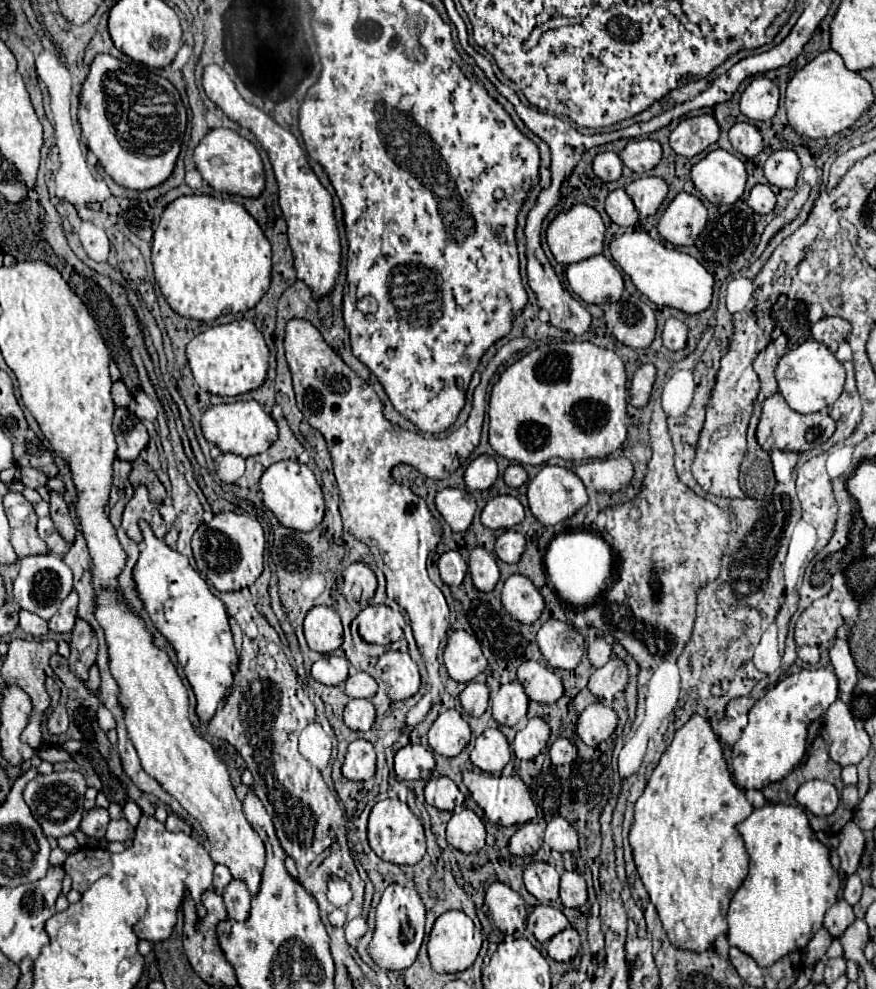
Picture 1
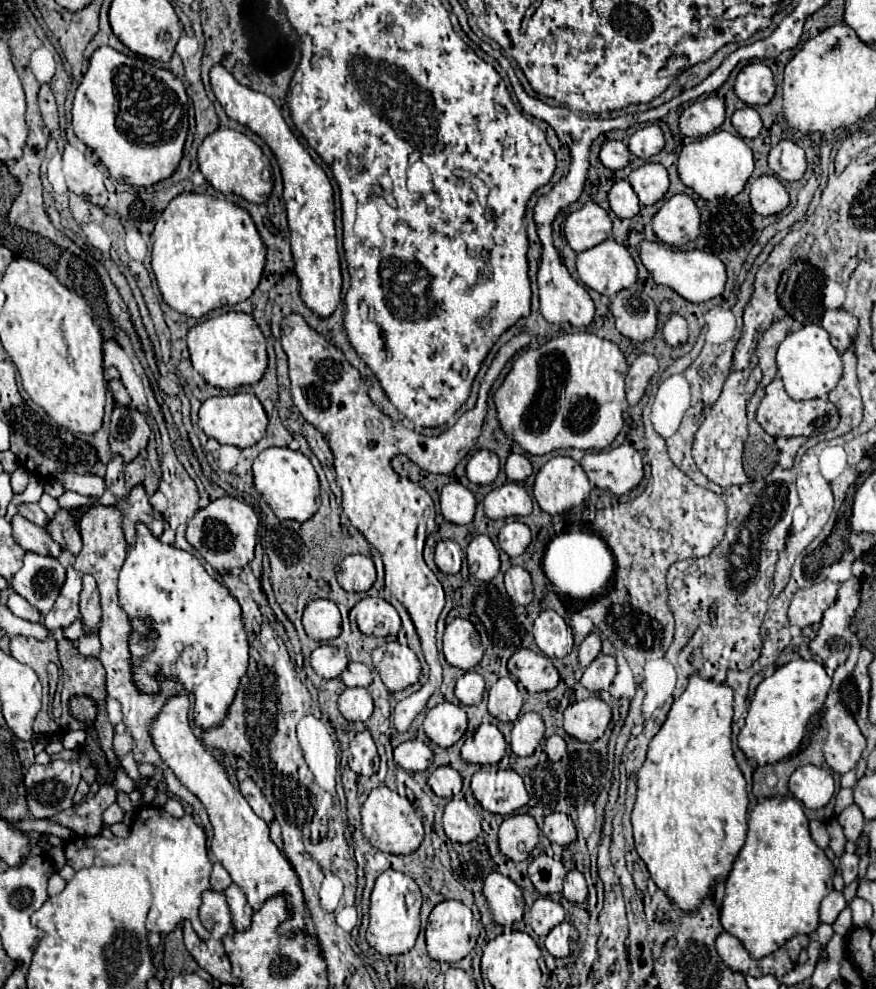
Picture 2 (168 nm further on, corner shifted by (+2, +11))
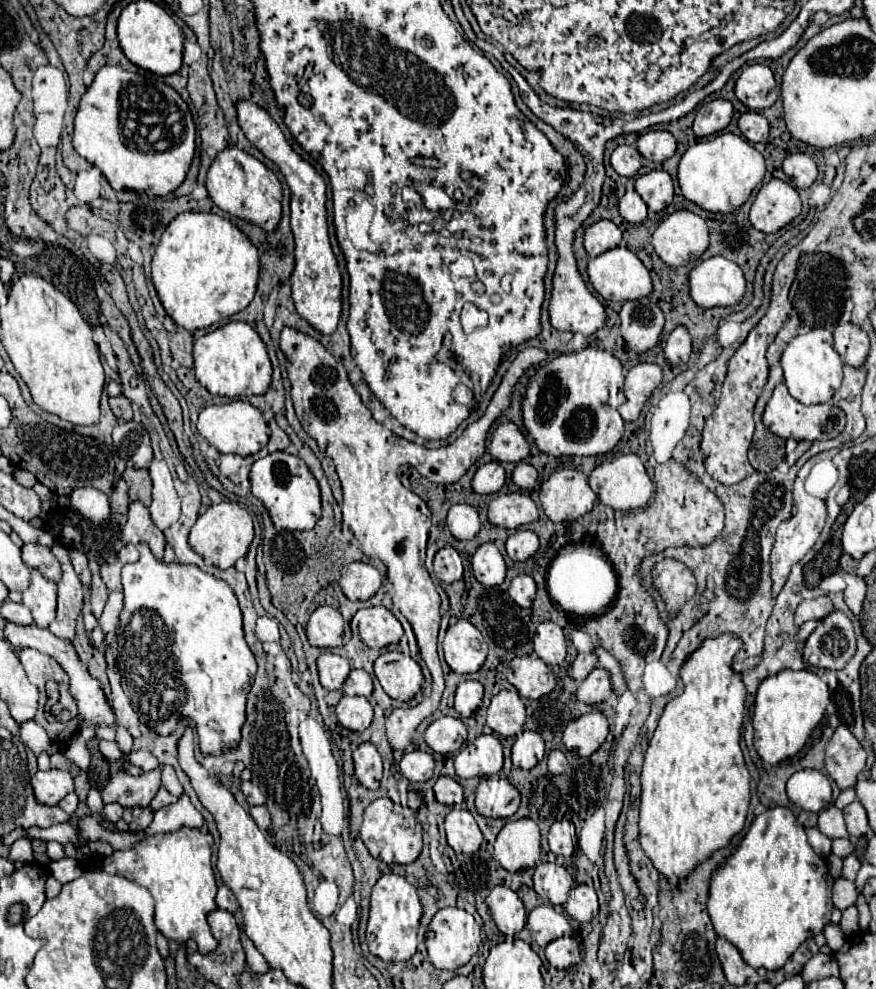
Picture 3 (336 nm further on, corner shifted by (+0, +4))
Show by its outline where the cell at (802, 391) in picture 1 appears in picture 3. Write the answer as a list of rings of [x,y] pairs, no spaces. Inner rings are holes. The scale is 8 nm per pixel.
[[[819,327],[811,329],[803,335],[797,335],[783,351],[781,367],[785,373],[785,383],[789,387],[789,393],[801,401],[803,405],[813,403],[829,403],[835,391],[841,385],[843,379],[843,361],[833,349],[833,335],[831,331]]]

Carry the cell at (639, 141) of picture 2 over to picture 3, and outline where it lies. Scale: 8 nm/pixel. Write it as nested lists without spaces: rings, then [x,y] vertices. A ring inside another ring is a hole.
[[[647,131],[637,139],[637,149],[649,161],[665,161],[675,153],[677,141],[669,131]]]

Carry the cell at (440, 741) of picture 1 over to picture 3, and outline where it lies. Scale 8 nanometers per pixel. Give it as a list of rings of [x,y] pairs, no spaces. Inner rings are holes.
[[[439,717],[425,729],[425,743],[435,753],[455,753],[467,739],[467,727],[461,719]]]

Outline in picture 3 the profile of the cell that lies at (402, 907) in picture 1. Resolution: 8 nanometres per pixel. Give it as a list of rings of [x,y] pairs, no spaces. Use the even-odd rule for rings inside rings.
[[[383,875],[371,891],[371,911],[367,923],[367,945],[369,951],[383,961],[407,961],[417,951],[417,929],[423,908],[417,889],[399,875]]]

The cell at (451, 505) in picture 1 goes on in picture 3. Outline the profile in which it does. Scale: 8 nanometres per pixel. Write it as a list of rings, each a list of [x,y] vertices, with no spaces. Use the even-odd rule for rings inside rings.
[[[453,505],[447,515],[447,525],[455,539],[473,539],[479,533],[479,515],[471,505]]]

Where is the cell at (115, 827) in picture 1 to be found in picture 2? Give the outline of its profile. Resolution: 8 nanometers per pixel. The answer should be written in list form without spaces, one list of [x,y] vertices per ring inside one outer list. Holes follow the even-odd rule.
[[[111,804],[111,806],[105,810],[105,814],[103,814],[103,822],[105,822],[107,826],[119,824],[119,822],[123,822],[123,818],[125,818],[125,814],[123,814],[123,810],[121,810],[117,804]]]

